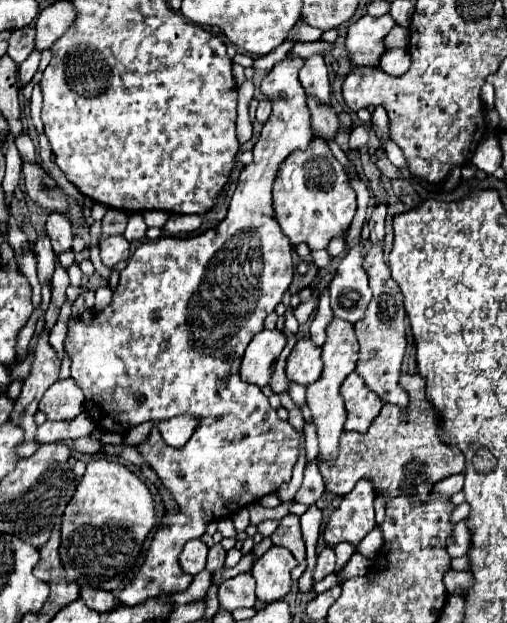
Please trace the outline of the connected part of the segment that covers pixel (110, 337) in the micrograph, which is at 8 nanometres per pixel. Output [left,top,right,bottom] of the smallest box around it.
[64,55,314,607]

